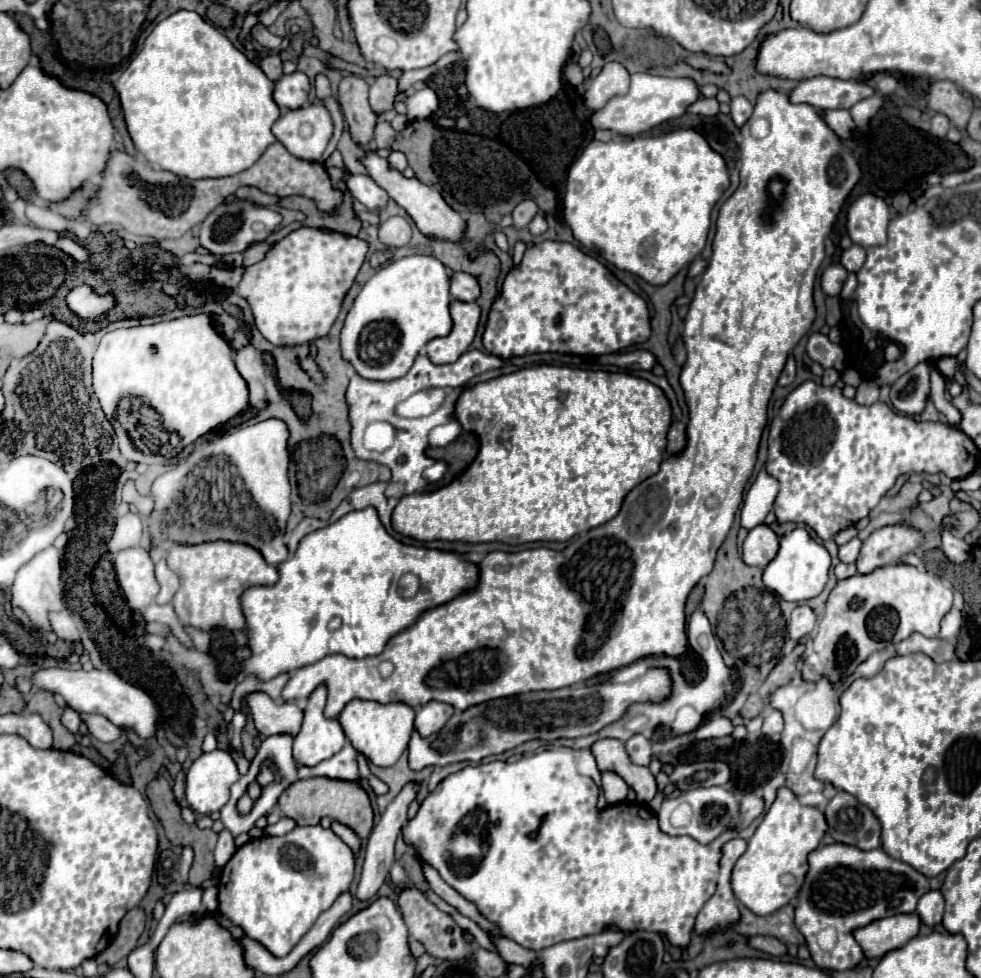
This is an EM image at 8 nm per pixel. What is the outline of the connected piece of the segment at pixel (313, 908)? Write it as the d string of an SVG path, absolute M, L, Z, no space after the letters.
M321 825L295 827L283 837L263 835L241 845L231 861L223 867L219 877L219 911L227 915L235 925L243 927L247 937L263 943L275 957L285 957L297 941L311 929L317 917L327 911L333 901L345 893L355 877L355 857L349 845L345 845L331 829Z

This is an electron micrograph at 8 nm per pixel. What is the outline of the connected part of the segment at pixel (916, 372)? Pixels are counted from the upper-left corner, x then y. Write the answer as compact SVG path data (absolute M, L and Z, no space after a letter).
M919 363L891 385L891 403L899 413L917 415L929 401L929 365Z

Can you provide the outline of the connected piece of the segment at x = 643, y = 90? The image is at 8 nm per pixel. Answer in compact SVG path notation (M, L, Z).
M633 73L629 93L621 97L613 97L603 109L595 111L591 117L591 125L595 129L611 129L619 135L641 135L661 125L669 119L681 117L689 105L699 99L699 85L689 77L661 77L649 73Z

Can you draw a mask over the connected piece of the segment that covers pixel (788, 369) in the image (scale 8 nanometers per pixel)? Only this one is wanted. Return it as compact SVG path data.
M789 355L787 365L779 377L779 385L789 385L789 383L793 383L793 379L795 379L795 359L793 359L793 355Z

